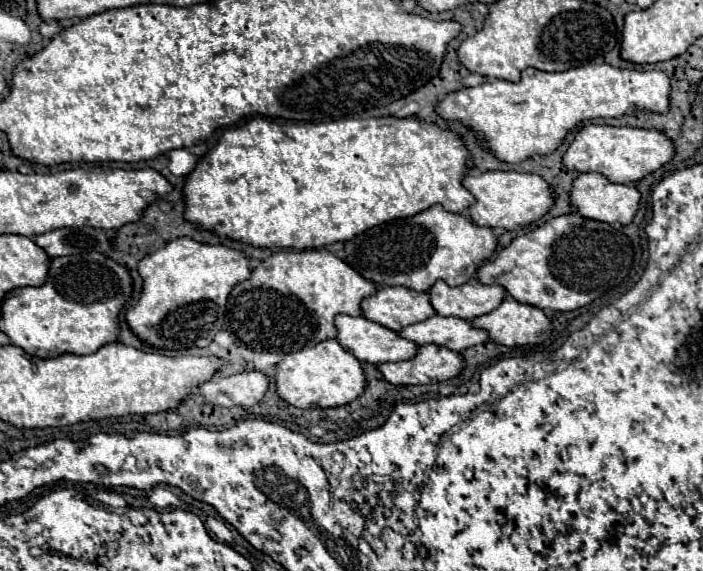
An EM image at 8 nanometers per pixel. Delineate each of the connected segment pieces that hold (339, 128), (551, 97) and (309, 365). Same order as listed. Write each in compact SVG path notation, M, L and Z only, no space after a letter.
M385 116L385 118L367 118L367 120L355 120L355 118L343 118L343 120L333 120L333 122L321 122L321 124L277 124L267 118L253 118L245 122L243 126L229 128L223 132L219 142L203 156L203 160L195 166L195 170L187 176L185 182L185 218L205 230L213 230L219 236L235 238L251 246L259 248L323 248L327 244L339 242L339 240L351 240L357 234L365 232L367 228L379 226L387 220L395 218L409 218L415 216L433 204L443 204L445 210L449 212L467 212L467 208L475 202L471 192L461 184L465 172L469 170L471 162L471 152L465 148L463 140L447 130L441 128L435 122L421 122L417 118L395 118L395 116Z
M585 64L577 68L569 68L565 72L541 72L537 68L527 68L521 72L521 82L513 84L507 80L491 80L481 86L463 88L459 92L447 94L445 100L439 102L439 114L447 120L459 120L465 126L471 126L479 138L487 140L487 146L495 152L495 156L503 162L523 162L525 158L537 154L555 152L565 136L577 128L579 122L591 118L619 118L629 110L643 112L667 112L669 108L669 92L671 80L665 72L659 70L629 70L617 68L611 64Z
M337 340L287 354L277 366L277 392L295 408L337 408L357 400L367 386L361 362Z

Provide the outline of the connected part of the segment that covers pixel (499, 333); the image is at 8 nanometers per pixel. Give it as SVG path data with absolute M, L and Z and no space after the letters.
M505 298L493 312L483 314L475 320L471 320L475 328L483 328L489 332L489 338L497 344L503 346L525 346L525 344L543 344L551 332L553 332L553 324L547 318L547 314L531 304L521 304L513 298Z

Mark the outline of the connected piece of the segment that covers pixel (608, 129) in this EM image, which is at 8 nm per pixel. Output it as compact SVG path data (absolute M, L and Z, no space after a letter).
M585 126L575 134L575 140L563 156L563 164L577 172L599 172L611 182L633 184L647 174L665 166L675 154L673 140L655 128L631 128L631 126Z

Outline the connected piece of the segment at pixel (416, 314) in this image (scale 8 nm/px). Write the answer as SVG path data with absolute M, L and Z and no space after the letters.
M379 288L377 294L363 300L361 308L365 318L397 332L437 314L429 292L415 292L411 288Z

